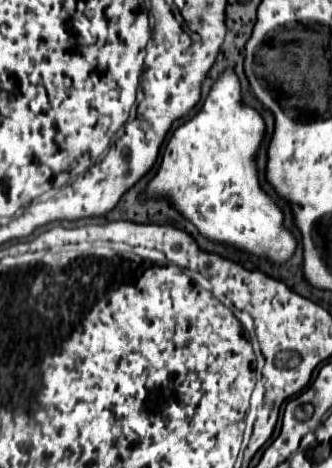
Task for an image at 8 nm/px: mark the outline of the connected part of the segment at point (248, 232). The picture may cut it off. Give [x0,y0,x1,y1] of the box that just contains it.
[140,70,296,264]

